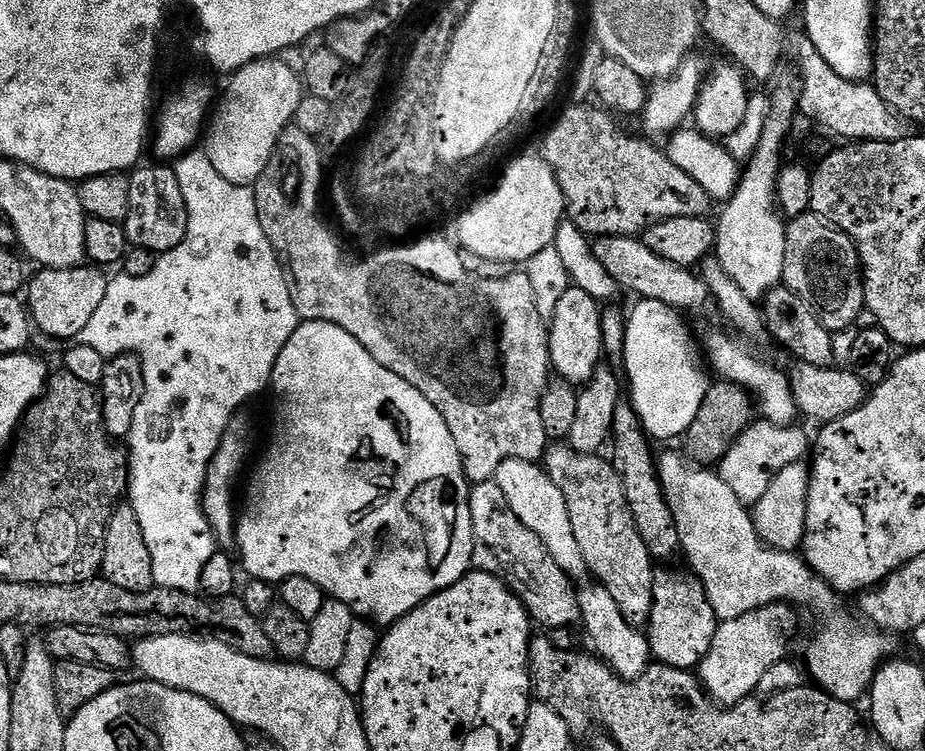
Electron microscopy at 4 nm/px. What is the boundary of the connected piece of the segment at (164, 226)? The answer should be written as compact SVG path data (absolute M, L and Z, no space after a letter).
M137 167L128 176L130 198L128 199L128 212L124 215L122 227L131 247L163 254L174 250L174 246L178 246L186 238L188 229L186 198L182 198L182 186L178 186L175 167L144 167Z

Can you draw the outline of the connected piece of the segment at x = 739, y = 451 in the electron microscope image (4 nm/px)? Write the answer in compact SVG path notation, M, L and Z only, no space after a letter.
M760 418L741 434L738 442L734 442L734 446L720 461L718 471L726 486L730 486L734 494L738 494L742 503L755 506L762 498L762 494L770 490L770 482L774 482L776 475L786 470L786 466L801 463L809 452L810 436L808 440L807 434L800 426L772 424Z

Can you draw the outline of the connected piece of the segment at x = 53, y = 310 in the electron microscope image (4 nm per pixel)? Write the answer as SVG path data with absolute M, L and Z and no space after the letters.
M81 266L78 268L40 268L37 276L27 281L26 284L26 307L31 323L36 324L52 340L75 341L86 330L90 318L94 318L94 313L98 311L98 306L102 306L102 298L106 298L109 277L104 276L105 269L100 266Z

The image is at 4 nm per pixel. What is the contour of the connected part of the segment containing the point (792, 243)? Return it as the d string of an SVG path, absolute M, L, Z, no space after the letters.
M810 210L802 216L791 217L786 227L788 233L783 287L805 300L816 311L816 317L829 332L839 334L866 312L864 277L860 270L858 250L845 232L832 227Z

